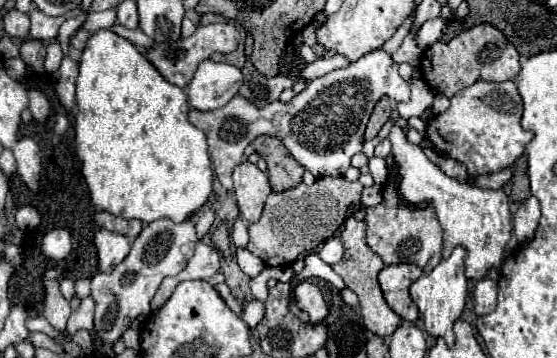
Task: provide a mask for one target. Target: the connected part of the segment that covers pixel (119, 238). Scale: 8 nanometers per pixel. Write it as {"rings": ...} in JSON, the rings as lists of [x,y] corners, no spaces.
{"rings":[[[99,229],[95,233],[95,247],[99,255],[99,271],[109,273],[117,263],[127,257],[131,241],[121,233],[109,233],[107,229]]]}

